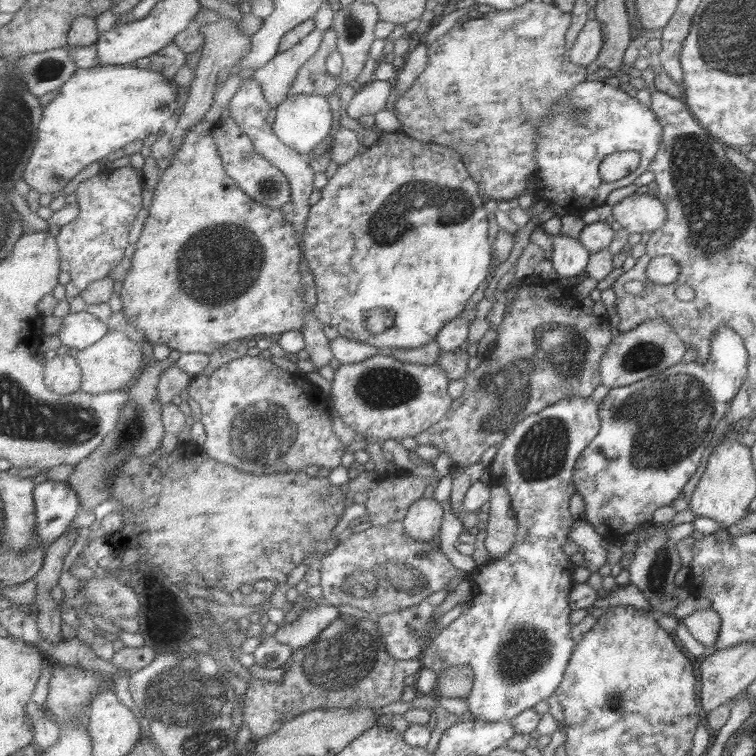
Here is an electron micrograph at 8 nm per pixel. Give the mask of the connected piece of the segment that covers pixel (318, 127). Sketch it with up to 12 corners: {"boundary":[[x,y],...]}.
{"boundary":[[302,94],[277,109],[278,136],[302,152],[334,130],[325,95]]}

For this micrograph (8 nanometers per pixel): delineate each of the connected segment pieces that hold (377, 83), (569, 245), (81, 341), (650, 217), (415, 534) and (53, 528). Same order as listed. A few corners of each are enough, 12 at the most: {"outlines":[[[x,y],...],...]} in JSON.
{"outlines":[[[373,79],[353,98],[351,118],[388,107],[395,81]],[[559,234],[549,260],[558,276],[582,274],[589,249],[579,239]],[[89,310],[70,313],[62,340],[78,351],[94,346],[111,332]],[[633,193],[612,206],[616,226],[654,233],[666,205],[654,193]],[[418,500],[405,519],[414,540],[432,543],[442,532],[444,504]],[[68,481],[37,485],[44,551],[66,535],[84,505]]]}

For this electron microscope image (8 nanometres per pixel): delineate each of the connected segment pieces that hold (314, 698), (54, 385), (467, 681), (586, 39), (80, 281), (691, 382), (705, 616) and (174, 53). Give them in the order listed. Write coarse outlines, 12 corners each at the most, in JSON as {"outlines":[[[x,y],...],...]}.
{"outlines":[[[343,616],[254,678],[255,740],[314,710],[402,700],[424,662],[396,660],[378,617]],[[46,358],[46,382],[58,394],[80,392],[81,361]],[[456,665],[439,675],[442,695],[468,700],[476,668]],[[588,20],[572,44],[571,62],[587,67],[598,57],[603,35]],[[104,168],[80,183],[80,218],[58,237],[66,295],[126,257],[146,171]],[[706,363],[612,388],[573,475],[610,543],[672,506],[748,374]],[[712,607],[682,618],[692,636],[713,651],[721,618]],[[172,43],[140,59],[150,68],[173,79],[188,64],[188,53]]]}

